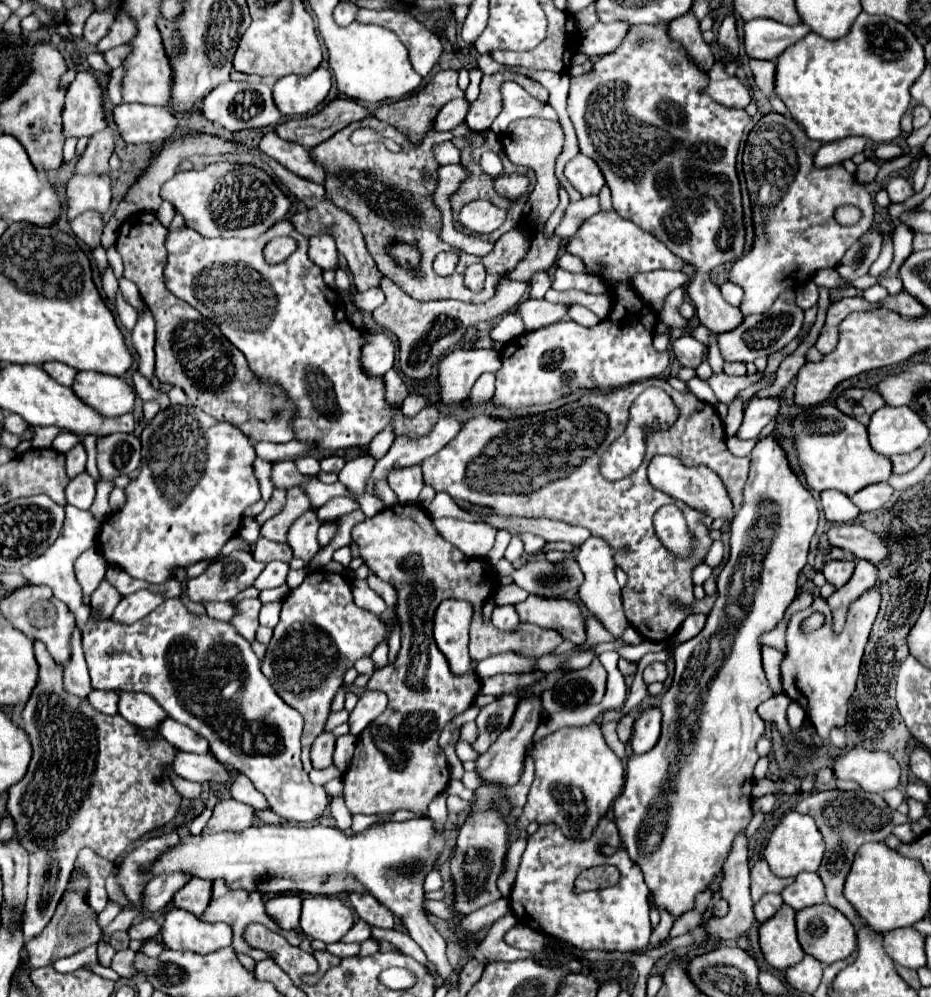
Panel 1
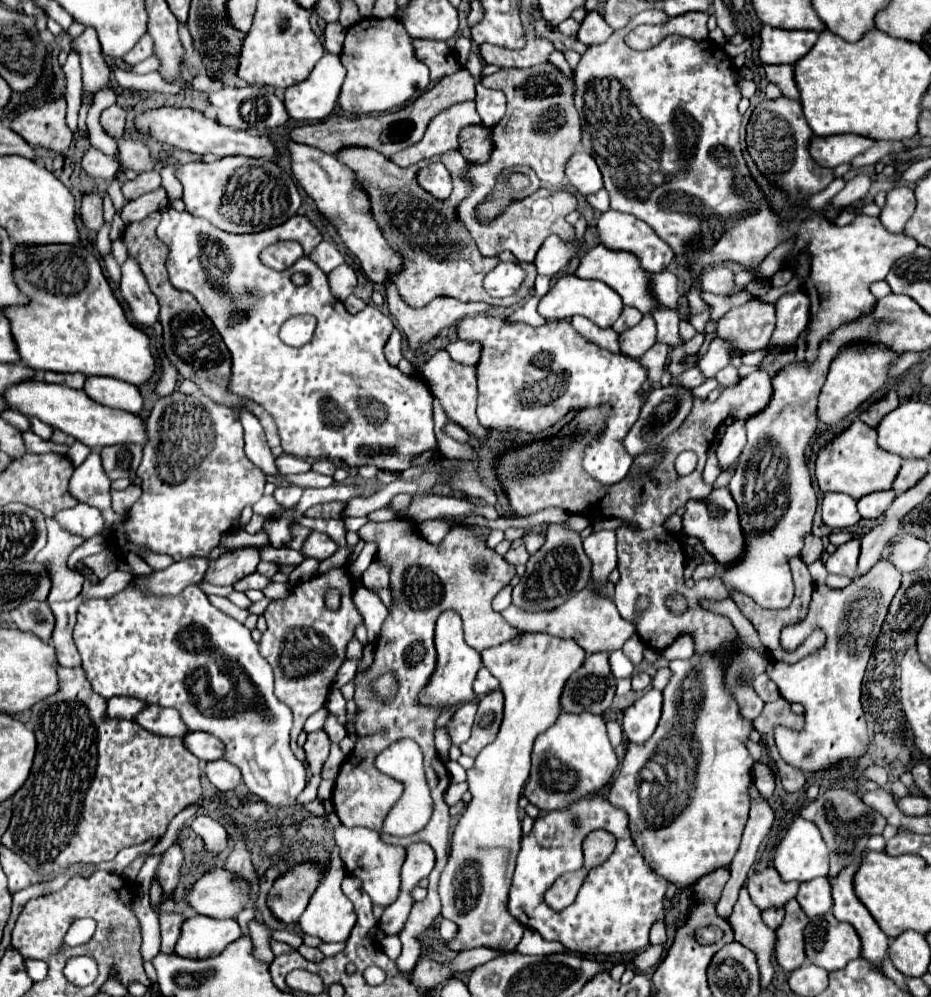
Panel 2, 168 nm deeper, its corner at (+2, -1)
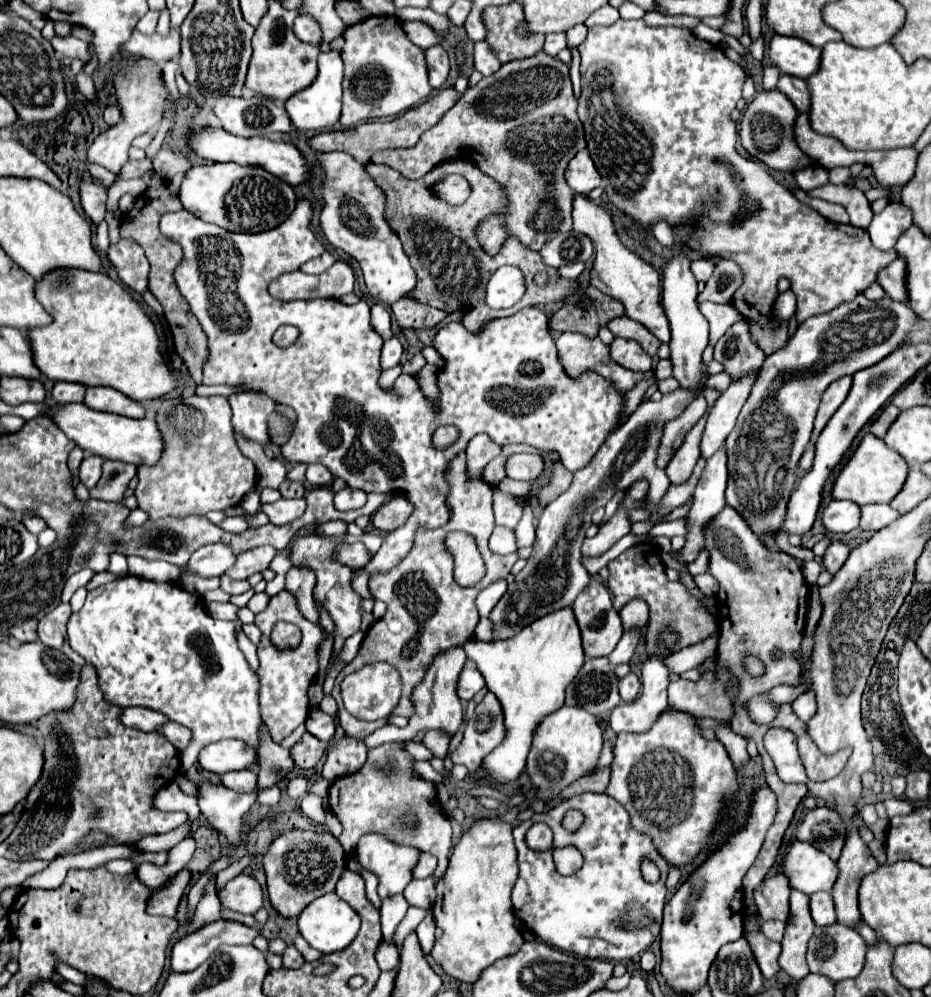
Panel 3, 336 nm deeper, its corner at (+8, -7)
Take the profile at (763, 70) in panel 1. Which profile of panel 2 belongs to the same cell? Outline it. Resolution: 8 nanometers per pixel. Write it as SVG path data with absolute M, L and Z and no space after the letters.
M766 65L766 75L776 83L784 97L798 99L798 87L794 85L794 67L790 65Z

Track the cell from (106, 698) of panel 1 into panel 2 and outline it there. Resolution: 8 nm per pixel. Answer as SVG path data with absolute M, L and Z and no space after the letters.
M112 697L108 699L108 717L116 717L116 719L128 719L134 721L136 715L146 707L144 701L132 699L132 697Z

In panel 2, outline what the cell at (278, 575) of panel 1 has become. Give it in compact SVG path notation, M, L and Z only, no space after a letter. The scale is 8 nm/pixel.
M252 573L240 581L236 581L232 587L236 591L246 591L246 589L264 589L268 585L268 577L260 575L260 573Z

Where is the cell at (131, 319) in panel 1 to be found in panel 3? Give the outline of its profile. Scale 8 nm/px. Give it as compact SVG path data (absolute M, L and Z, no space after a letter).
M102 221L98 227L96 227L96 245L98 245L98 251L100 255L106 255L108 253L108 225L106 221Z

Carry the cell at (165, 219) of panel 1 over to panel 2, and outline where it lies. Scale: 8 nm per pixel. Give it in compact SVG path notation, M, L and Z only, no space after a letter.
M166 165L162 171L160 171L160 175L162 175L162 187L166 189L166 193L168 193L168 199L172 201L172 199L180 199L180 195L182 195L182 185L180 185L180 181L176 179L176 165Z

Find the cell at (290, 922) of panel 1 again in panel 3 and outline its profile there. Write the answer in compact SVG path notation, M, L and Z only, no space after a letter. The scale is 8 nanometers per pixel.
M290 831L276 837L264 855L266 885L270 905L282 917L298 917L302 909L312 903L316 897L334 891L340 873L346 869L344 849L328 833L314 831Z

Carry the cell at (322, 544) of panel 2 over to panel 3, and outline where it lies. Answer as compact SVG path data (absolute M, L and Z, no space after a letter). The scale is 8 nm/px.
M354 543L354 545L336 545L334 547L334 555L332 555L338 563L346 565L346 567L364 567L370 559L366 547L362 543Z

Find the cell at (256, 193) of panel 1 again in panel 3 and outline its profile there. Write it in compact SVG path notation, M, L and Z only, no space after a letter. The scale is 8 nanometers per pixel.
M212 163L212 165L192 167L184 175L184 181L182 181L178 197L180 197L182 207L186 211L190 211L192 215L196 215L198 219L202 219L206 223L220 225L220 227L224 227L226 231L232 231L232 233L262 233L262 231L270 231L270 229L278 227L280 223L284 223L288 219L288 215L296 207L296 195L294 195L292 185L288 185L282 179L278 179L276 175L270 175L268 171L264 171L260 167L242 167L238 163Z

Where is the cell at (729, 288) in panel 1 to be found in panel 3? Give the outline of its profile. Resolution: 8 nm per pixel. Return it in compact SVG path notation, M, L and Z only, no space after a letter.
M696 259L692 263L692 273L698 283L706 283L714 273L714 261L712 259Z

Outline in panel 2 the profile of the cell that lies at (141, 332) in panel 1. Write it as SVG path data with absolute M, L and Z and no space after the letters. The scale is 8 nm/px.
M128 257L122 263L122 279L120 279L120 293L124 301L130 305L134 321L144 327L152 327L158 319L158 299L150 291L148 281L134 257Z

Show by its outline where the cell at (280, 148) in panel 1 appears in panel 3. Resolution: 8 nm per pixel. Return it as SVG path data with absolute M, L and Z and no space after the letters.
M318 153L314 165L326 173L322 183L324 205L320 211L320 227L326 239L358 261L368 293L374 299L392 305L416 285L416 273L410 267L400 241L392 235L392 231L388 231L388 223L384 219L384 193L376 187L372 177L366 175L364 163L356 163L346 153Z

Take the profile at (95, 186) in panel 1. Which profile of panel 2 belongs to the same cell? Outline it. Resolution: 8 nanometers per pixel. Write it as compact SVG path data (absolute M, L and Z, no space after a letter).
M90 147L82 159L82 169L90 175L90 177L100 177L100 179L114 179L114 175L118 173L118 159L112 155L102 153L96 147Z

